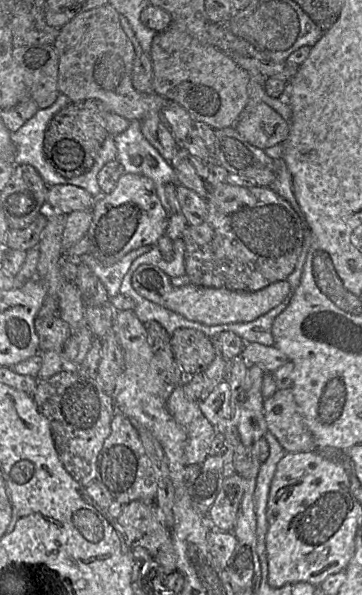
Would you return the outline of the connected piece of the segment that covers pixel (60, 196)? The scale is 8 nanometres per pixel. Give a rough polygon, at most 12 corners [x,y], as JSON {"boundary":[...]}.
{"boundary":[[71,184],[49,186],[46,204],[66,215],[92,209],[95,200]]}

